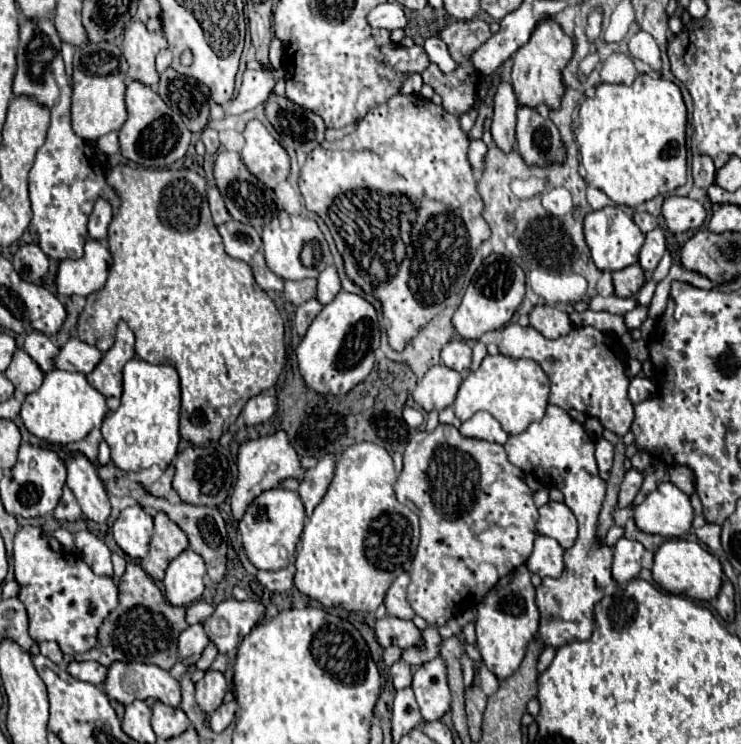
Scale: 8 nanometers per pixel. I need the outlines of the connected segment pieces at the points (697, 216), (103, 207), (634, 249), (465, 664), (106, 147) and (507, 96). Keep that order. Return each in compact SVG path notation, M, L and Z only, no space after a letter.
M665 197L661 215L665 217L665 223L671 233L697 229L705 221L703 205L691 197Z
M99 197L95 201L93 213L89 217L89 237L103 241L107 237L107 227L111 223L111 215L113 215L113 207L107 199Z
M605 207L599 211L591 211L585 217L585 241L591 249L591 257L593 257L595 265L601 271L619 271L619 269L625 269L629 265L637 263L645 235L641 233L641 229L633 223L633 219L625 211L621 211L617 207Z
M464 653L461 656L461 666L465 687L470 687L474 681L474 668L473 663L471 659L468 657L467 653Z
M107 133L103 137L97 139L97 147L105 153L105 155L113 155L119 151L119 141L117 141L117 133Z
M501 79L493 95L493 123L491 123L493 141L501 149L515 147L515 109L517 109L515 91L509 81Z

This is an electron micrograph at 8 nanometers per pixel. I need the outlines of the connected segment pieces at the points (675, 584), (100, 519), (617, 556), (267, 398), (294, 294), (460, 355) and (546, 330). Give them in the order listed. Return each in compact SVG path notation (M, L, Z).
M665 541L655 553L653 579L669 593L689 597L695 601L711 601L719 595L723 585L723 567L715 555L691 541Z
M71 451L65 461L67 467L67 487L75 495L83 515L95 523L105 523L111 515L111 505L107 491L97 475L93 463L79 451Z
M621 537L613 547L613 579L623 585L631 579L635 579L641 571L641 557L645 549L639 541L631 541Z
M259 393L255 397L251 397L247 401L247 405L243 407L243 419L245 425L255 427L259 423L265 423L273 417L273 413L277 411L277 395L273 393Z
M303 279L303 281L285 281L283 295L293 305L303 305L307 299L315 297L317 293L317 279Z
M453 339L453 341L449 341L449 343L443 347L443 351L441 351L441 361L443 361L447 367L451 367L451 369L455 369L455 371L461 371L461 373L465 373L465 371L469 369L471 357L473 357L471 345L469 345L467 341L463 341L463 339Z
M549 305L533 307L533 311L529 313L529 321L531 321L531 327L537 329L547 339L567 335L573 329L569 315L561 309L549 307Z

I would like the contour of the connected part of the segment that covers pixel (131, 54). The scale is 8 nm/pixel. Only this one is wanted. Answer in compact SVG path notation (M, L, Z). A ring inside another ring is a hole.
M133 21L125 29L123 37L123 57L129 63L129 79L143 81L155 89L159 75L155 71L155 55L167 47L163 31L147 31L141 21Z

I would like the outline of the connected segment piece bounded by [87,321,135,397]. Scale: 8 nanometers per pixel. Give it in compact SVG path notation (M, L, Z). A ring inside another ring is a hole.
M119 321L115 343L103 353L97 367L87 375L87 381L95 385L105 397L119 397L123 391L123 365L135 355L135 337L125 321Z

